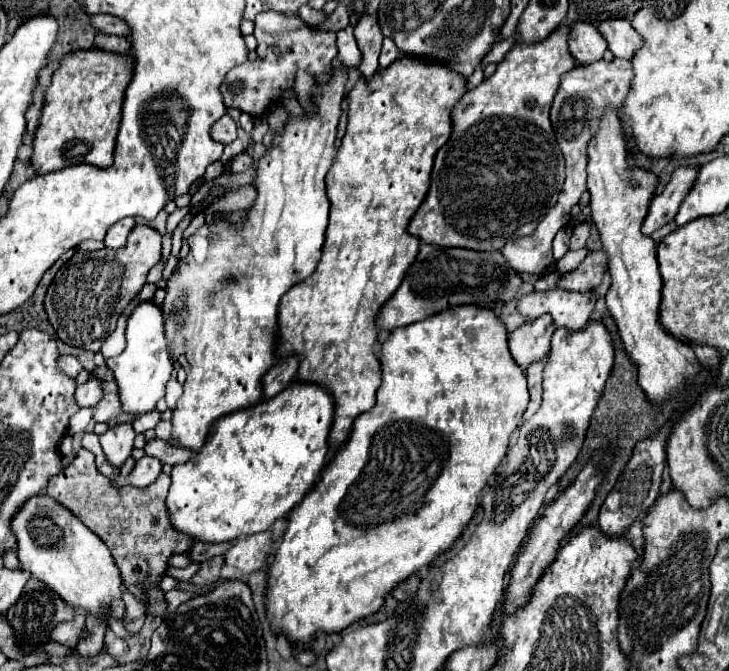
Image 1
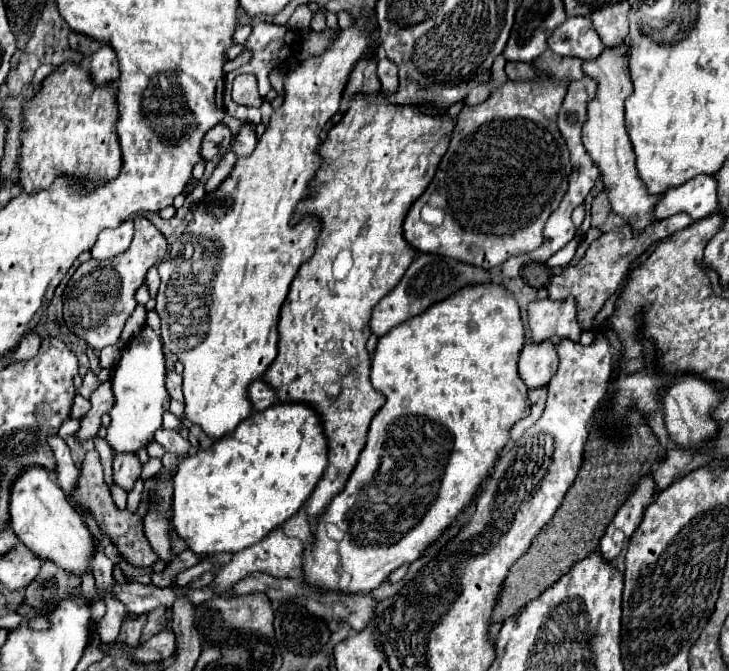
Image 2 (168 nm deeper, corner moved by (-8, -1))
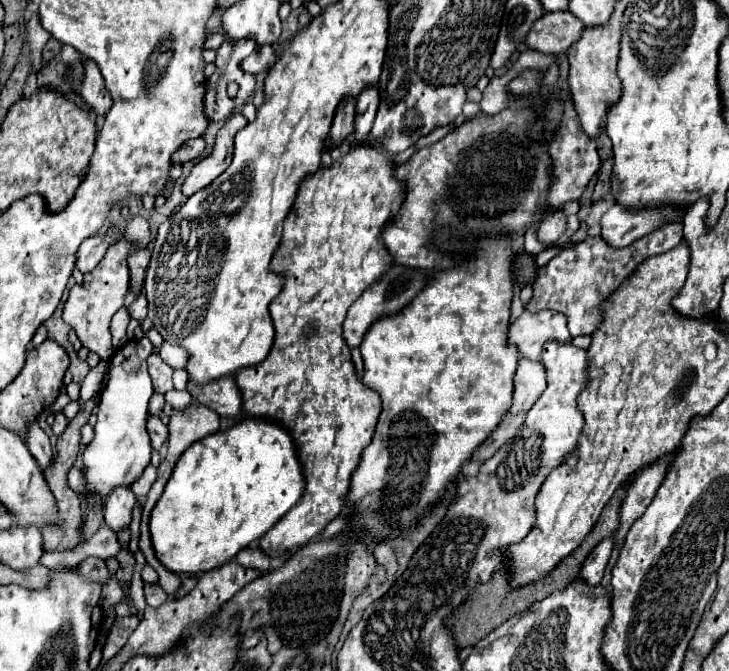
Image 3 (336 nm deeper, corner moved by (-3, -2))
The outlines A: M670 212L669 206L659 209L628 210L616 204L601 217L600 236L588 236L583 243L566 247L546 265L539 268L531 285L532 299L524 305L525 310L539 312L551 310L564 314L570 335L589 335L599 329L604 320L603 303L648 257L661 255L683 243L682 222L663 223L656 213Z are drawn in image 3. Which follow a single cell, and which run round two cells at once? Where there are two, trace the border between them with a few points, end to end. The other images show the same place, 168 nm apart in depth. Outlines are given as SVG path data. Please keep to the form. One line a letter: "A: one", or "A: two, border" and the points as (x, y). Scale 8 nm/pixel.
A: two, border (662, 222), (654, 230), (621, 248), (610, 246), (598, 236)

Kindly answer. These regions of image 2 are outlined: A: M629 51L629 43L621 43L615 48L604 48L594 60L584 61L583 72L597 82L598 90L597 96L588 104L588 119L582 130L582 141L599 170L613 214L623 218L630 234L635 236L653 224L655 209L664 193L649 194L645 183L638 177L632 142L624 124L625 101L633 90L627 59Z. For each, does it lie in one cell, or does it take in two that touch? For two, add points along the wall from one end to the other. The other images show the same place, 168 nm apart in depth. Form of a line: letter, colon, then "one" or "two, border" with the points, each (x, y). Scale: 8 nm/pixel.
A: one

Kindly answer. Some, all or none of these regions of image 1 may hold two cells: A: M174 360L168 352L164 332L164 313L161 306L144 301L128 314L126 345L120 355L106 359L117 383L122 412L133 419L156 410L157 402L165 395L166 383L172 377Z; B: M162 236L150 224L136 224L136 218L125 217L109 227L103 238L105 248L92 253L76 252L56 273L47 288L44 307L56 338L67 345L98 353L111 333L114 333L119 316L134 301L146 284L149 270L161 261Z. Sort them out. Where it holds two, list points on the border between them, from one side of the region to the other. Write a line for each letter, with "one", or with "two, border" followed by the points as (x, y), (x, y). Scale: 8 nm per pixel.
A: one
B: two, border (135, 223), (122, 246), (118, 248), (105, 248)

